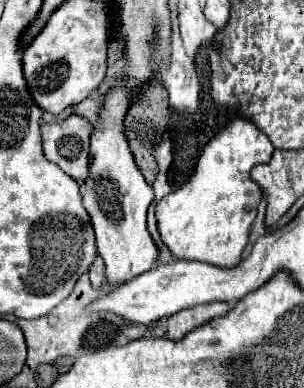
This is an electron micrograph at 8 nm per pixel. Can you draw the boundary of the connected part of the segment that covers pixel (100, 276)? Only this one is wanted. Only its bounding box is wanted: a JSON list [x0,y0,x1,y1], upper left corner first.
[88,255,104,287]

